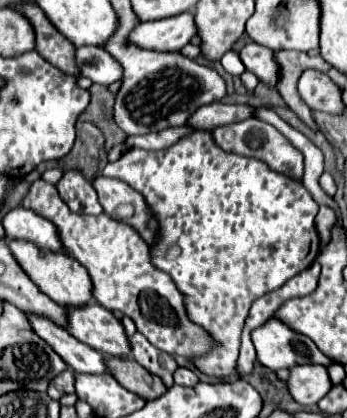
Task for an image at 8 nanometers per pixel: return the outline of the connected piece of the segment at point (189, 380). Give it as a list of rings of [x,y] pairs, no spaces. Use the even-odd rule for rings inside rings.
[[[179,367],[179,369],[175,371],[175,383],[177,383],[177,385],[193,387],[197,381],[199,381],[197,375],[195,375],[191,369],[187,369],[187,367]]]

